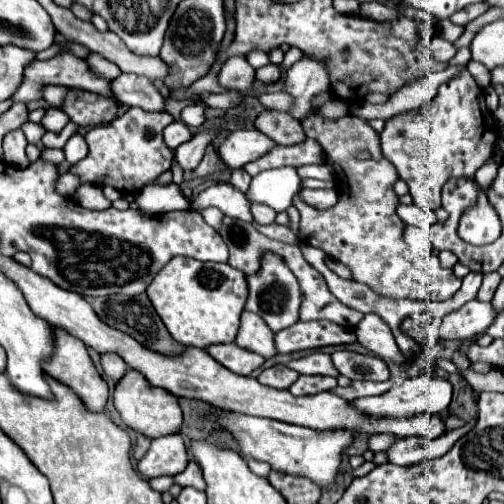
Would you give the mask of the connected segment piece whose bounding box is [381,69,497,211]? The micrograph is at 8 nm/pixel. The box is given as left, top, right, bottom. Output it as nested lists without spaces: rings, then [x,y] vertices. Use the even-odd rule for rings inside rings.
[[[467,69],[441,85],[429,107],[393,115],[389,121],[391,127],[381,133],[381,153],[407,181],[415,205],[423,211],[435,211],[441,205],[441,187],[449,177],[473,177],[491,157],[491,145],[497,139],[497,123],[485,105],[483,89]]]

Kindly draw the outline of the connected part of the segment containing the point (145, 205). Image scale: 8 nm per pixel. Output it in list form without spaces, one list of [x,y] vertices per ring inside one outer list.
[[[175,183],[145,185],[139,193],[135,193],[135,203],[145,213],[151,213],[151,215],[159,215],[159,213],[171,211],[171,209],[187,209],[189,207],[189,201],[183,197],[179,187],[175,187]]]

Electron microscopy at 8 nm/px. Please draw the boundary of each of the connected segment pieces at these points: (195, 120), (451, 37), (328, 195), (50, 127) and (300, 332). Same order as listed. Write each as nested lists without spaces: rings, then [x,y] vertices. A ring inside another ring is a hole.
[[[195,103],[195,105],[187,105],[183,111],[181,111],[181,119],[183,123],[187,125],[193,125],[193,127],[199,127],[203,121],[205,121],[205,105],[203,103]]]
[[[449,19],[447,21],[439,21],[439,25],[437,25],[437,35],[447,39],[447,41],[455,41],[461,33],[463,33],[463,27],[451,23]]]
[[[301,189],[299,197],[315,209],[327,209],[327,207],[333,207],[337,203],[335,189]]]
[[[47,109],[45,117],[41,119],[41,125],[47,129],[47,131],[61,131],[71,119],[65,117],[65,113],[61,109]]]
[[[297,321],[295,325],[279,331],[275,335],[277,353],[293,353],[305,349],[317,349],[325,345],[353,343],[355,333],[343,329],[331,321]]]

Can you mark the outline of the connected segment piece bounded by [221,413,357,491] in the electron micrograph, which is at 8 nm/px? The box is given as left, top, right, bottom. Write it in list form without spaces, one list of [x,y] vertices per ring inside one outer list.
[[[241,413],[221,415],[221,425],[239,441],[243,455],[249,455],[257,461],[269,463],[273,471],[285,471],[285,475],[307,477],[313,483],[317,483],[321,487],[321,491],[327,491],[333,487],[335,477],[339,473],[341,457],[343,457],[345,449],[357,437],[355,431],[345,431],[345,429],[313,431],[313,429],[289,425],[283,421],[251,417],[251,415],[241,415]]]

